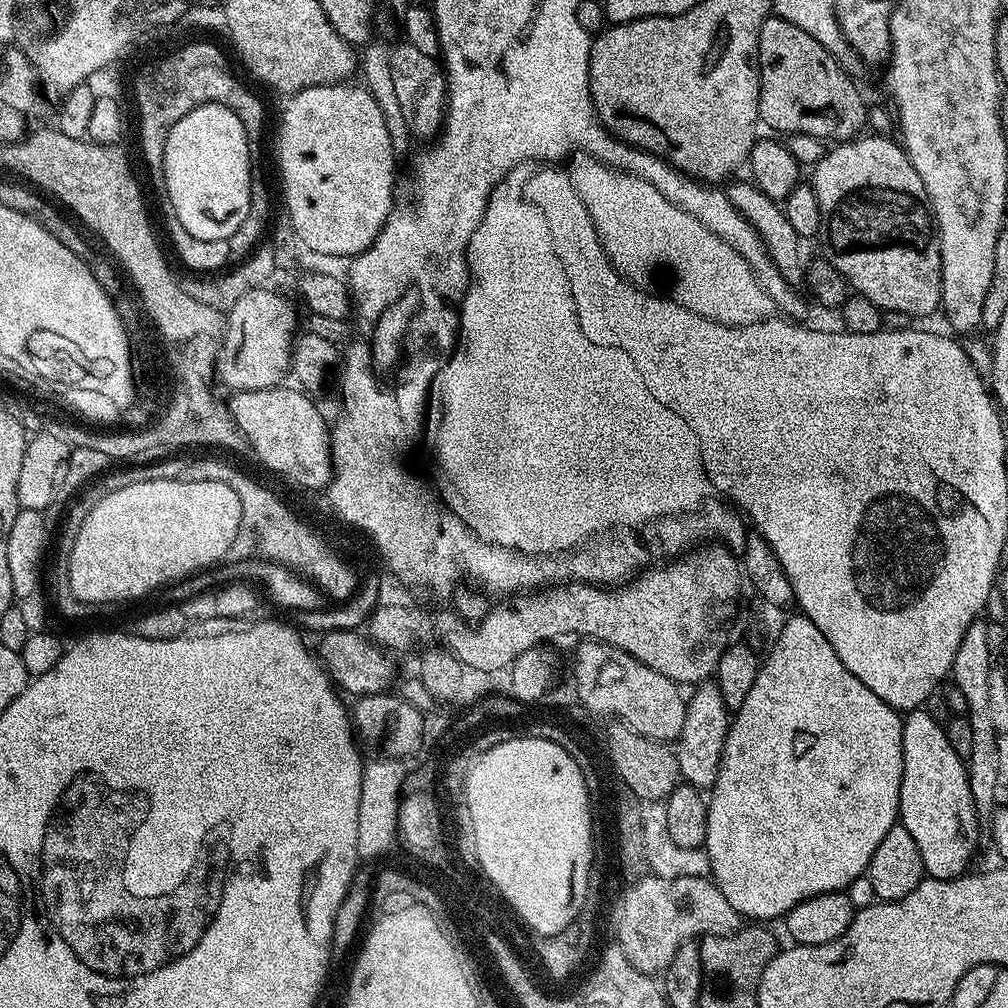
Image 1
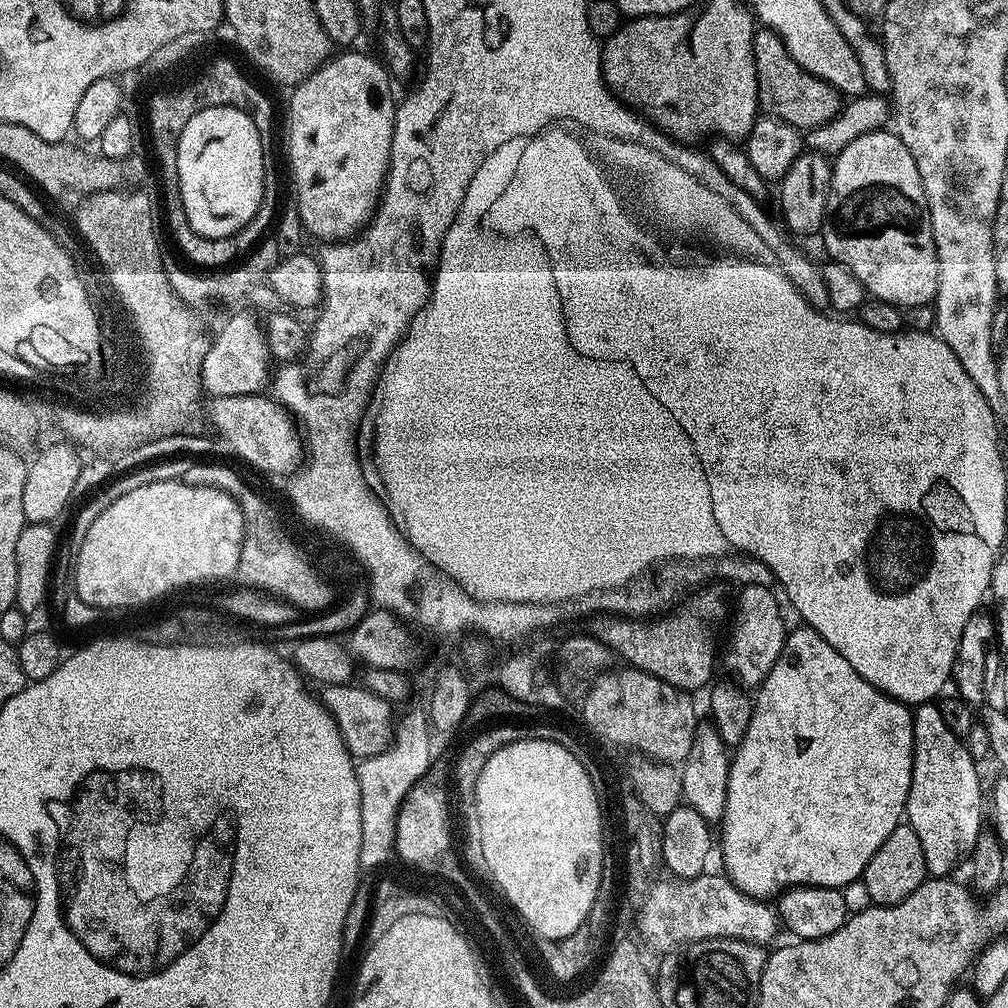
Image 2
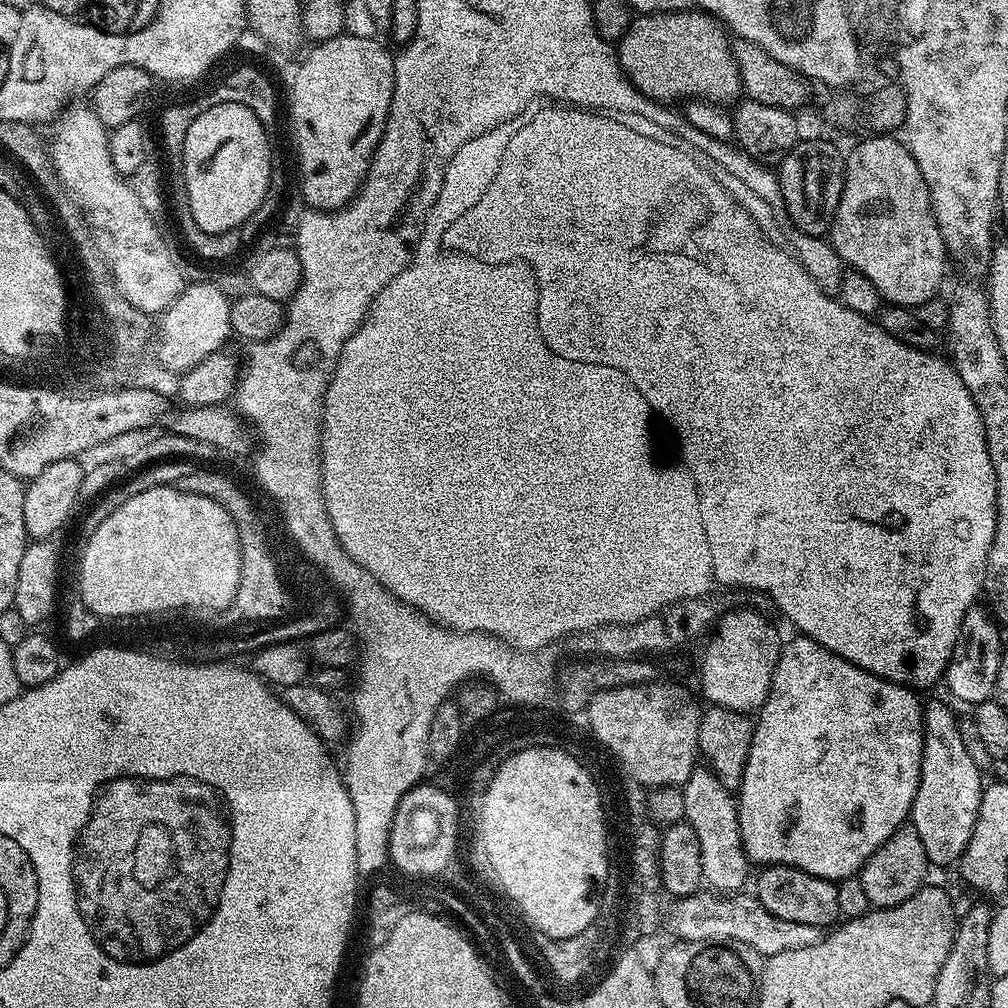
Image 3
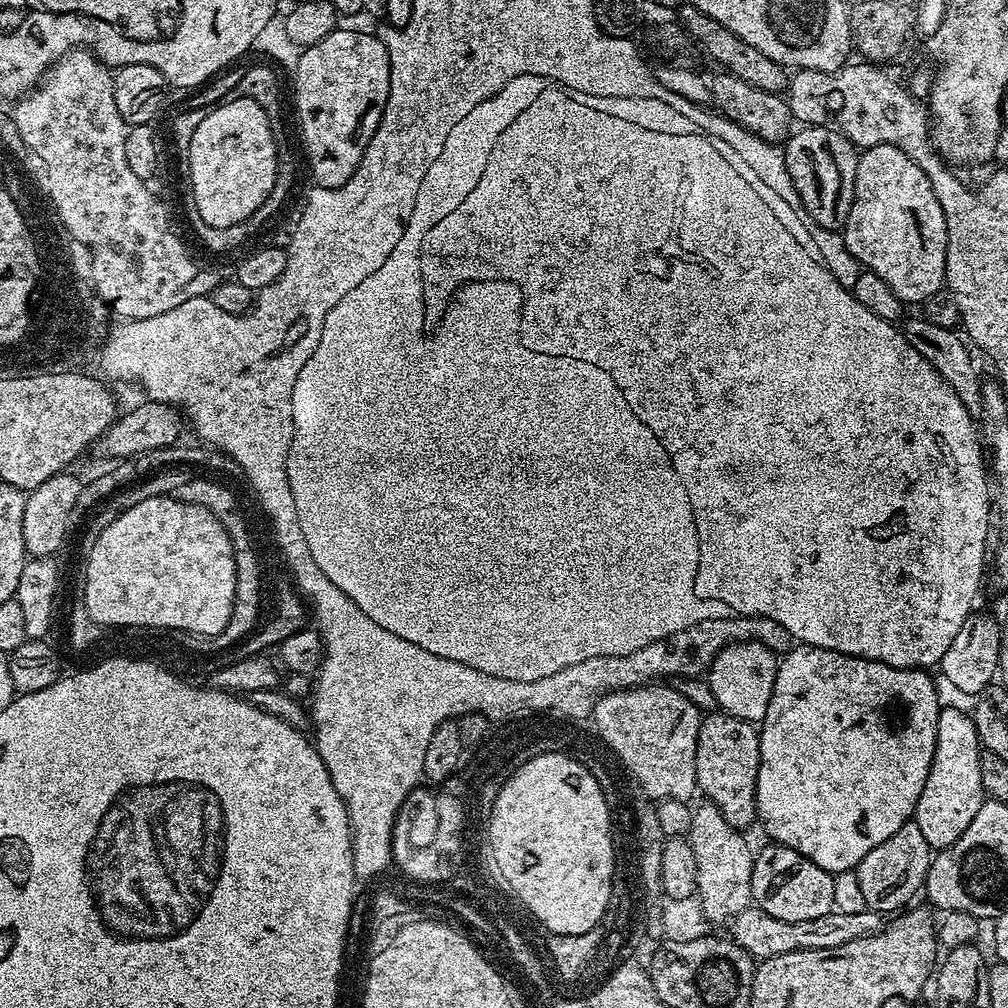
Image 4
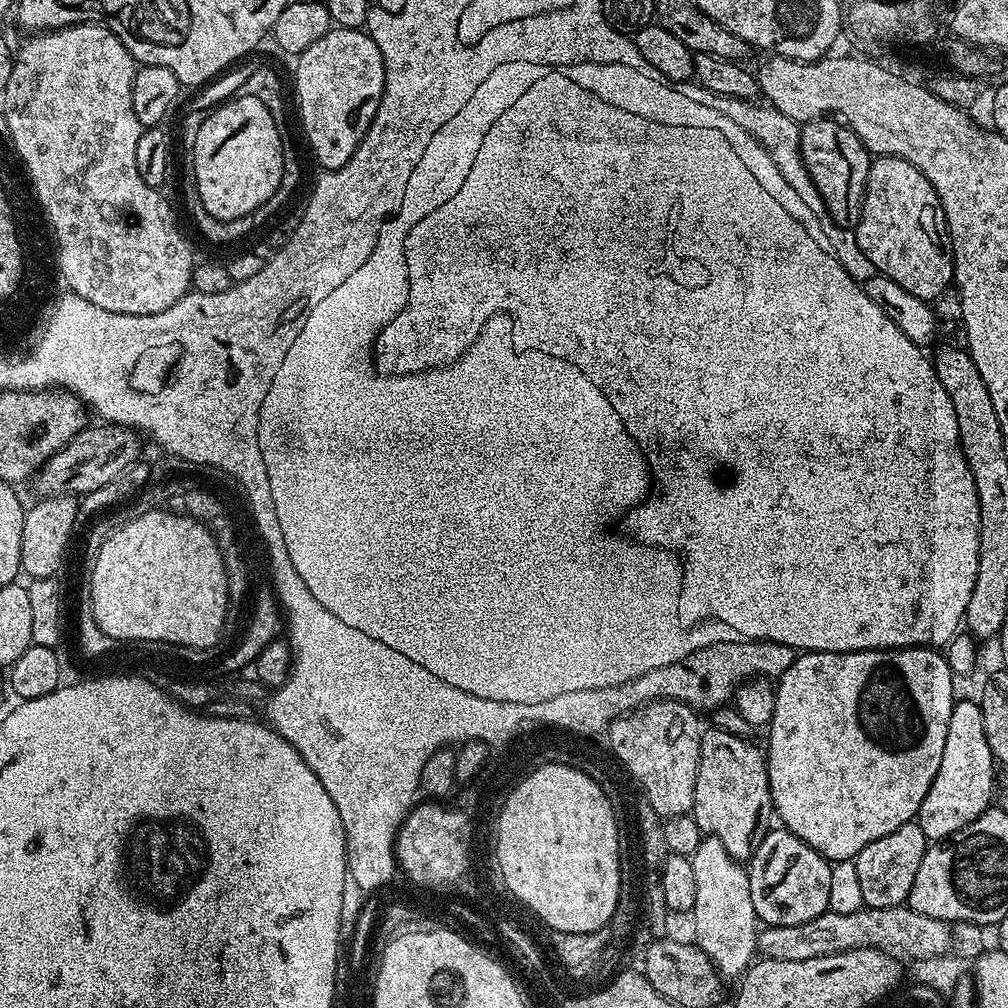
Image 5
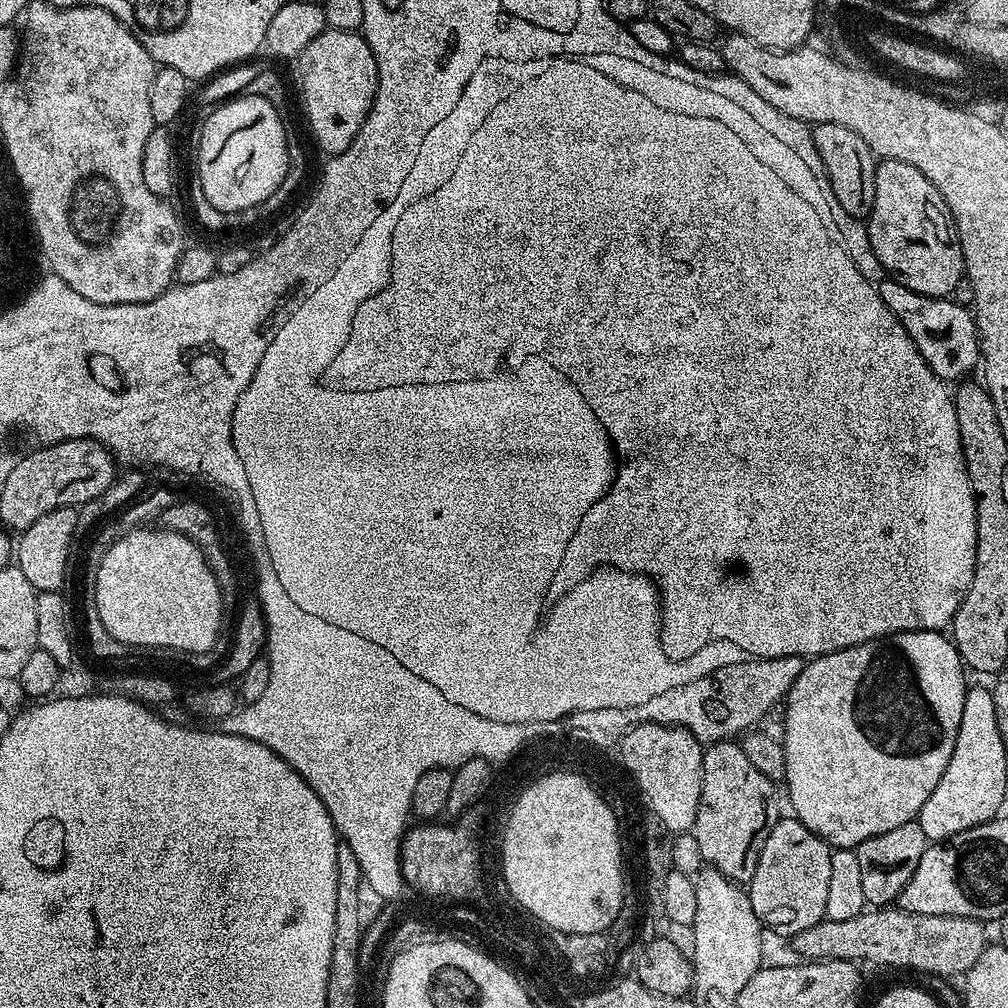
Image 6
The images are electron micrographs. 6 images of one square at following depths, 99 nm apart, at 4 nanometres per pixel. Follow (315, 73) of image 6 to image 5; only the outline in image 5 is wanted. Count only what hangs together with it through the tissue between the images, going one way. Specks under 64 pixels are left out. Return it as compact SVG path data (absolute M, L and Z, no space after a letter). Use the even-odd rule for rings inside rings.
M358 28L332 29L310 50L295 57L296 104L304 123L304 136L324 170L341 168L350 162L362 142L380 100L384 96L384 63L382 50Z

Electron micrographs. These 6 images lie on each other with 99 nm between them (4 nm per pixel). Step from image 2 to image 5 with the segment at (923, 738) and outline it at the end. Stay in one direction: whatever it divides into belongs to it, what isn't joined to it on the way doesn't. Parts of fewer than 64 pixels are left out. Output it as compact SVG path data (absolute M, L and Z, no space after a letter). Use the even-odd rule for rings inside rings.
M957 699L952 706L950 726L946 726L942 766L938 766L938 774L934 774L934 782L930 782L930 790L926 790L926 798L922 798L918 813L920 829L926 833L929 841L947 841L949 836L974 822L974 818L990 807L994 800L994 781L997 779L995 771L997 769L994 767L990 742L986 742L979 703L975 699Z

